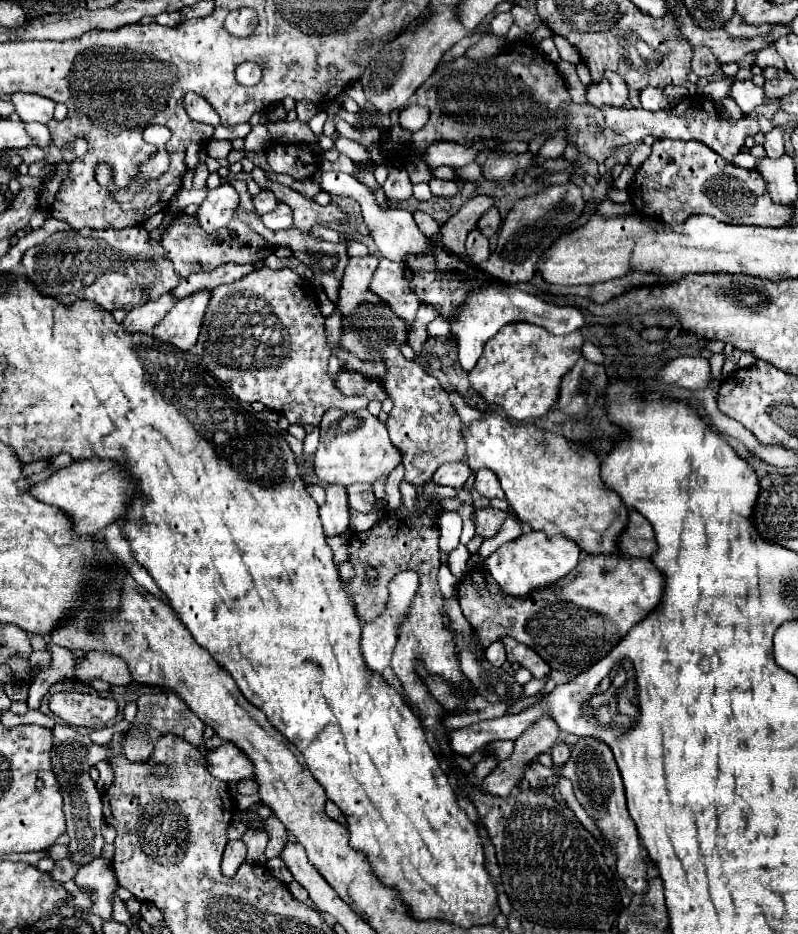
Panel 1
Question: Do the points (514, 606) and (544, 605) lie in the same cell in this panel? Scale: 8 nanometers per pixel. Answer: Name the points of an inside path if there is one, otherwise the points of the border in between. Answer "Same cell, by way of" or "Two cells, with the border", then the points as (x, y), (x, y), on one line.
Same cell, by way of (529, 611)

